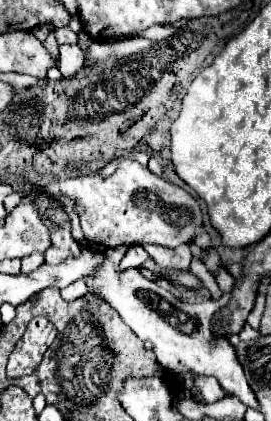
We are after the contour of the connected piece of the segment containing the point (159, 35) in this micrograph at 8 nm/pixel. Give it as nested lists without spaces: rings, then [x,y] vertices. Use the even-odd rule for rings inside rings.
[[[154,25],[153,27],[146,29],[145,31],[143,31],[143,33],[140,33],[137,36],[148,38],[155,43],[159,43],[165,39],[168,39],[169,37],[172,37],[177,30],[178,28],[175,26]]]

